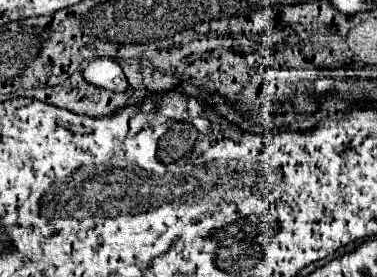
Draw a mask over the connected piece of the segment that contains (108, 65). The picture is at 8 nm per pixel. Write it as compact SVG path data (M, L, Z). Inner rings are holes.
M94 58L82 68L84 82L94 84L111 92L124 92L128 88L126 76L118 62L108 58Z

